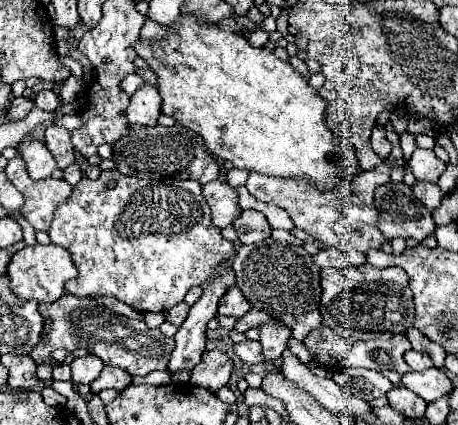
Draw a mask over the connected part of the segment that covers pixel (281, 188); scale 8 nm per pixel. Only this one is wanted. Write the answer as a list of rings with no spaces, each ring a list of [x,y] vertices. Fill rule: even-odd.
[[[379,164],[375,170],[361,172],[351,182],[349,196],[341,194],[341,192],[319,192],[307,180],[271,178],[271,176],[263,176],[259,172],[251,172],[245,186],[257,200],[263,200],[263,202],[283,208],[291,216],[291,220],[295,222],[297,228],[309,232],[323,246],[331,246],[331,248],[337,248],[343,252],[347,252],[347,250],[367,252],[369,248],[381,248],[381,244],[385,242],[385,236],[381,236],[381,232],[377,228],[377,212],[375,212],[373,192],[377,186],[389,182],[389,174],[391,174],[389,164]]]

